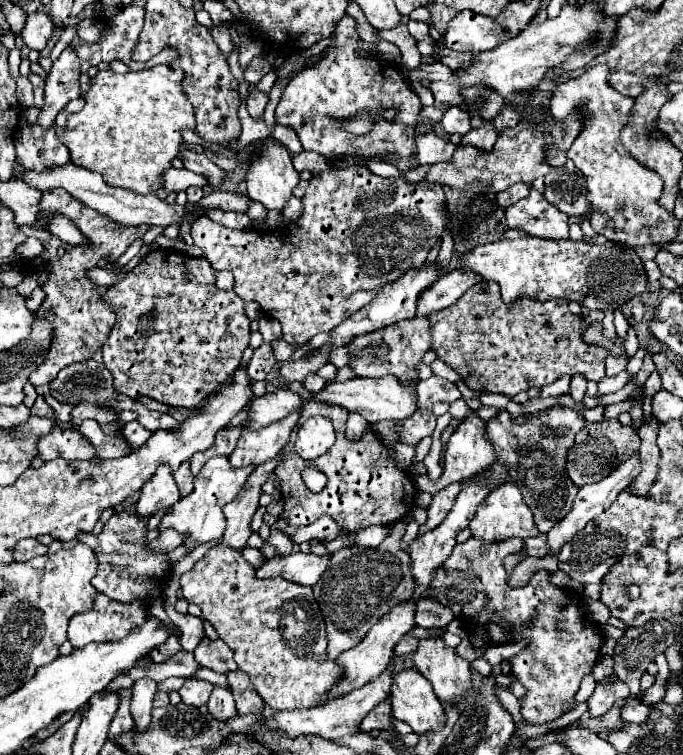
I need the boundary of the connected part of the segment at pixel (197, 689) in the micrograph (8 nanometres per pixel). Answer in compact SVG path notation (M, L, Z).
M191 678L191 680L187 680L187 682L179 688L179 694L181 694L181 700L183 700L185 704L203 706L203 704L207 702L211 690L213 690L213 684L205 682L205 680L195 680L195 678Z

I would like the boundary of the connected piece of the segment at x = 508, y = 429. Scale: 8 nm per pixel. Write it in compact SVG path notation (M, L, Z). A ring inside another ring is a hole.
M561 404L551 406L543 414L529 416L515 426L507 410L501 410L491 420L487 420L487 438L493 446L495 460L507 468L509 480L521 488L525 502L535 514L539 532L549 532L571 510L573 498L579 492L579 486L575 486L567 474L567 454L573 446L575 434L581 428L583 422L577 412Z

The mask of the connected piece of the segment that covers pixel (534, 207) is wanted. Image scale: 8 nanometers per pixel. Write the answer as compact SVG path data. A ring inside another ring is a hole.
M531 188L529 196L511 204L505 210L507 226L515 230L525 230L531 236L547 240L567 240L569 224L567 214L555 210L541 192Z

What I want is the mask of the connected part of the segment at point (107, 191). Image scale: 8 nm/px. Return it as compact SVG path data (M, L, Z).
M71 162L65 166L55 166L43 172L35 172L35 170L23 170L19 176L23 182L27 182L31 188L43 192L43 190L53 190L53 188L65 188L73 198L77 198L79 202L83 202L85 206L97 210L99 214L107 216L109 220L113 220L119 226L137 226L137 224L149 224L149 226L169 226L173 222L183 222L187 216L201 216L205 214L205 210L185 210L183 206L177 204L167 204L165 200L157 198L155 194L135 194L131 190L125 188L113 188L107 186L103 182L103 176L99 172L81 168L81 166L73 166Z

